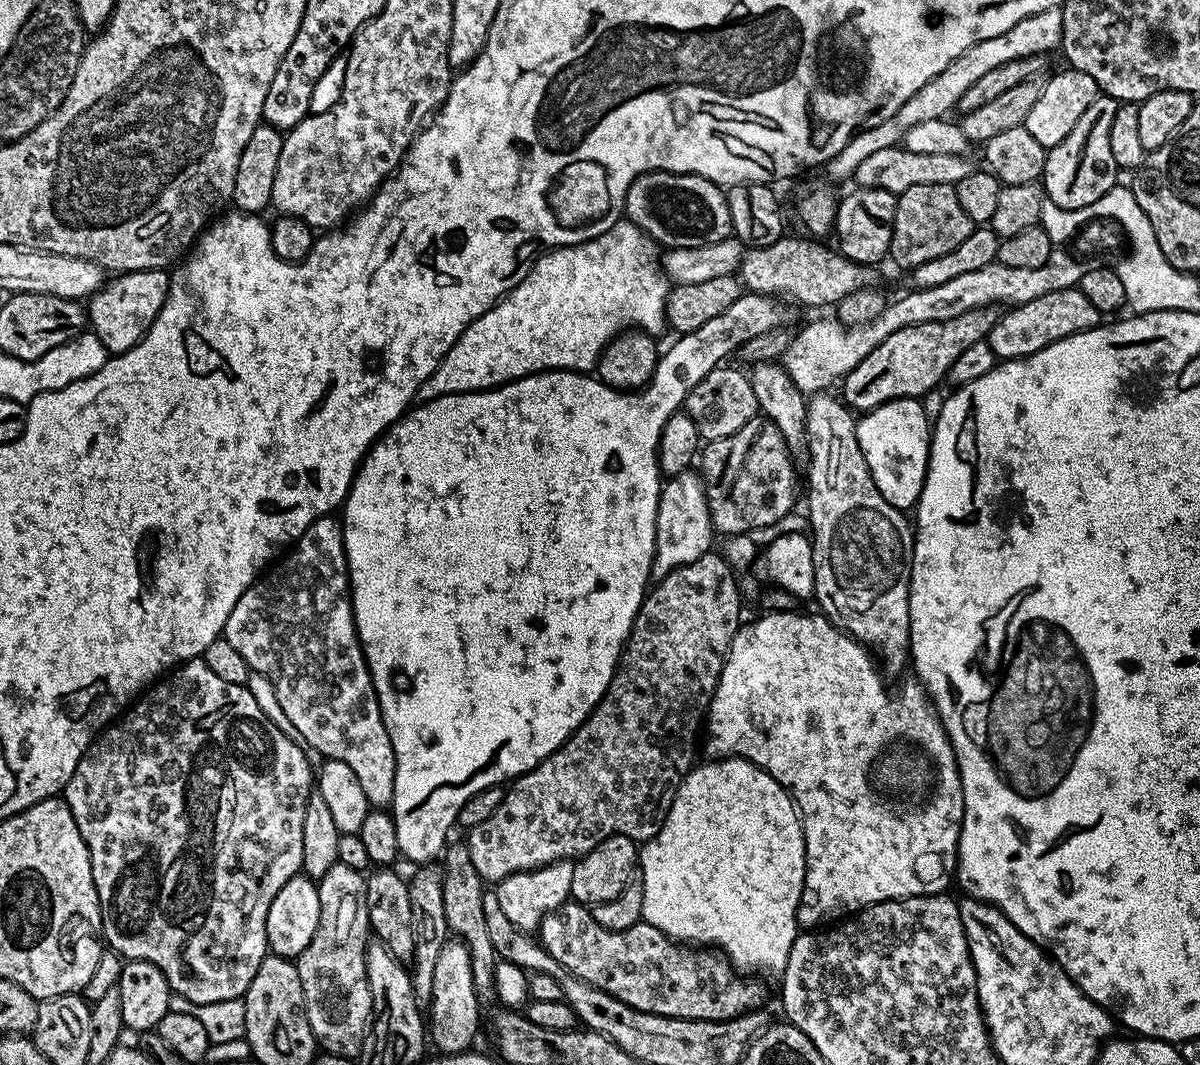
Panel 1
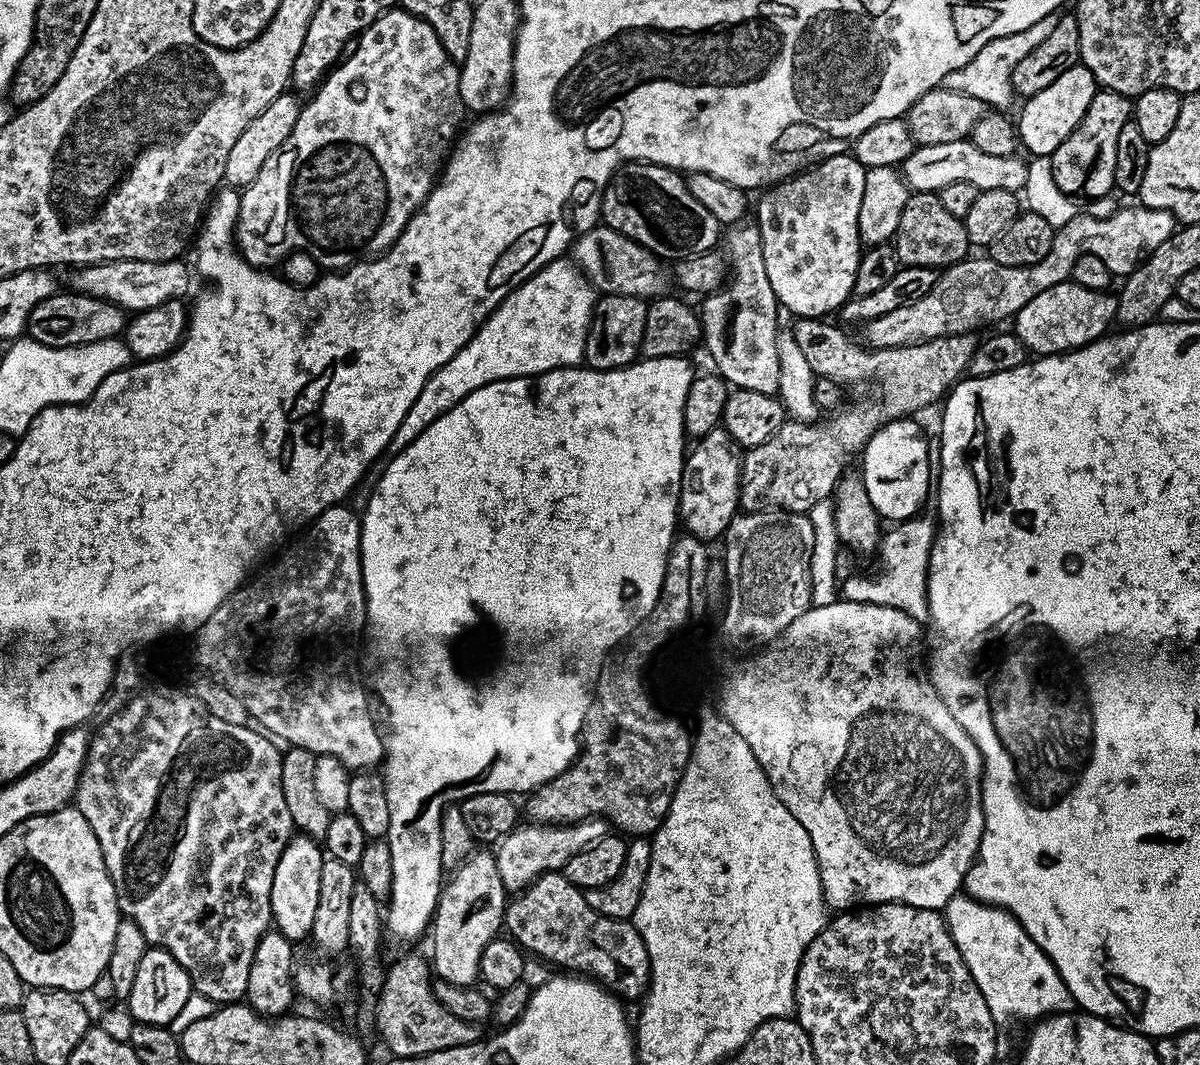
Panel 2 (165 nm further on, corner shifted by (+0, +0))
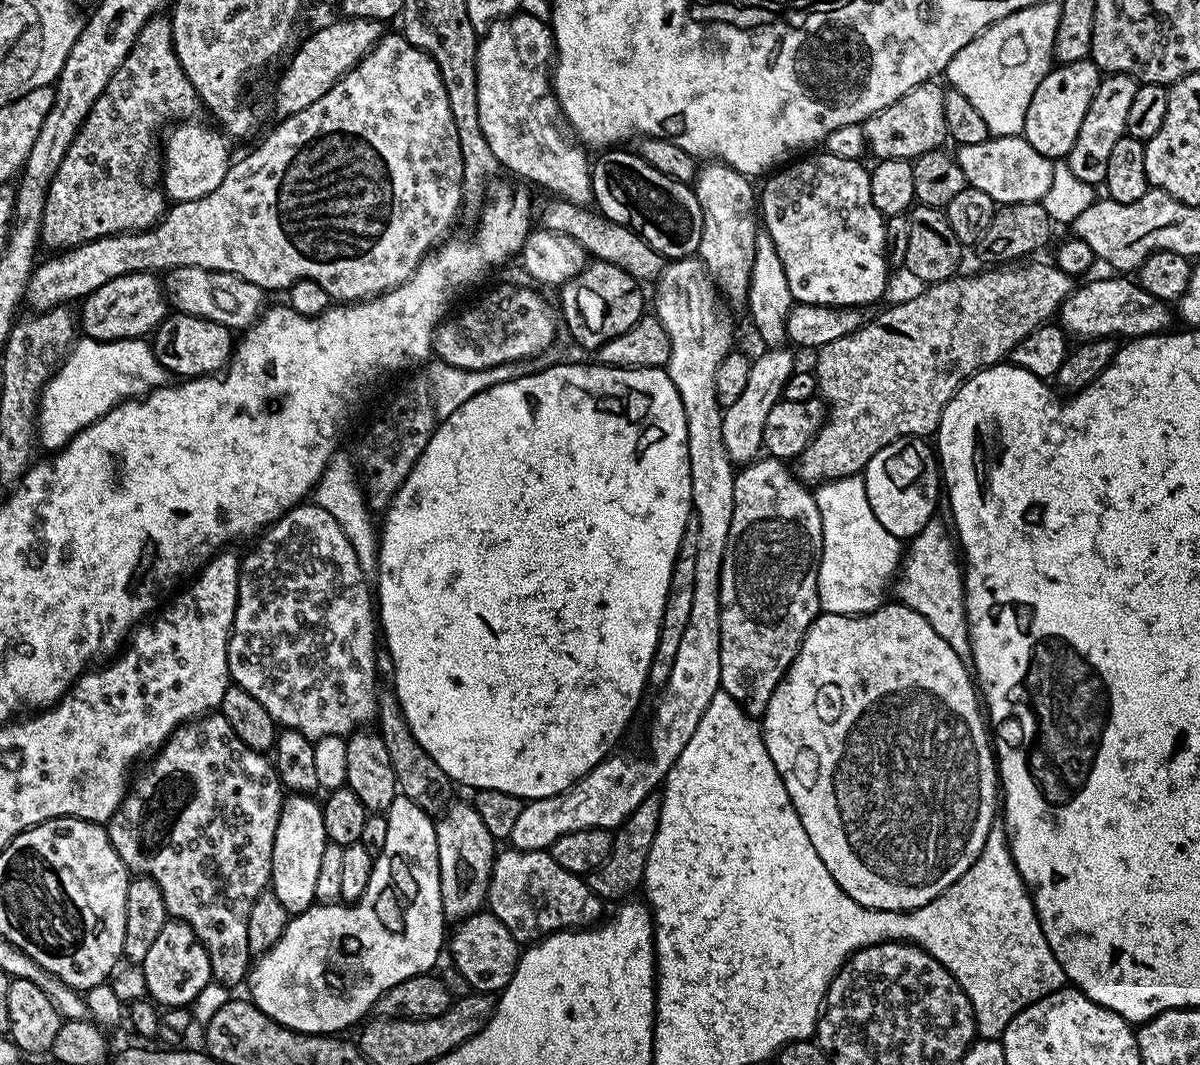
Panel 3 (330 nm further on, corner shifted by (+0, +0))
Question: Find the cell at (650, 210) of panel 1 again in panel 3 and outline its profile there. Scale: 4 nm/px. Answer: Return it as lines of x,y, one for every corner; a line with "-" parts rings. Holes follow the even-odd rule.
608,150
591,165
590,190
601,216
625,224
661,257
683,260
697,255
702,241
703,212
693,189
650,166
635,151

